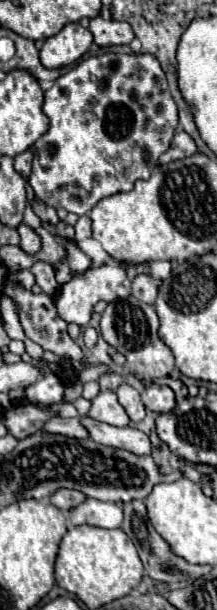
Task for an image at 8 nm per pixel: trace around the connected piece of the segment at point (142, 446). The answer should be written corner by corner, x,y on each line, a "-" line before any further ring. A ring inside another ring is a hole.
83,416
81,424
87,428
89,438
105,444
105,446
113,446
113,448
123,448
129,450
137,456
143,454
151,454
151,442
147,438
147,434
143,434
141,430
133,428
133,426
125,426
125,428
117,428
105,422
99,422
91,416

